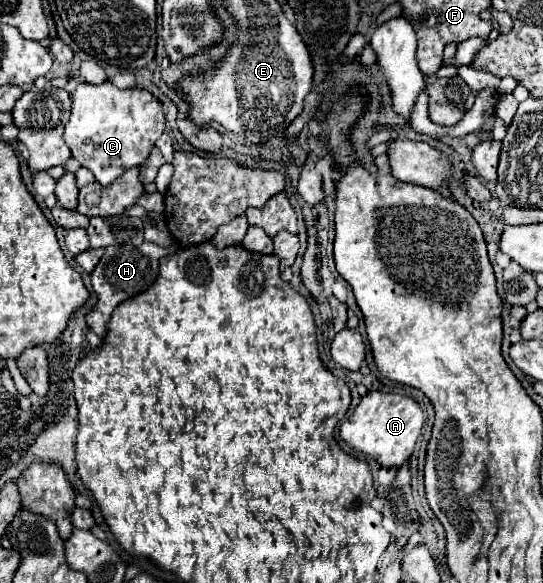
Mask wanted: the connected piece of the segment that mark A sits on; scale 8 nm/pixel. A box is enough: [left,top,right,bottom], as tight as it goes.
[340,392,424,468]

